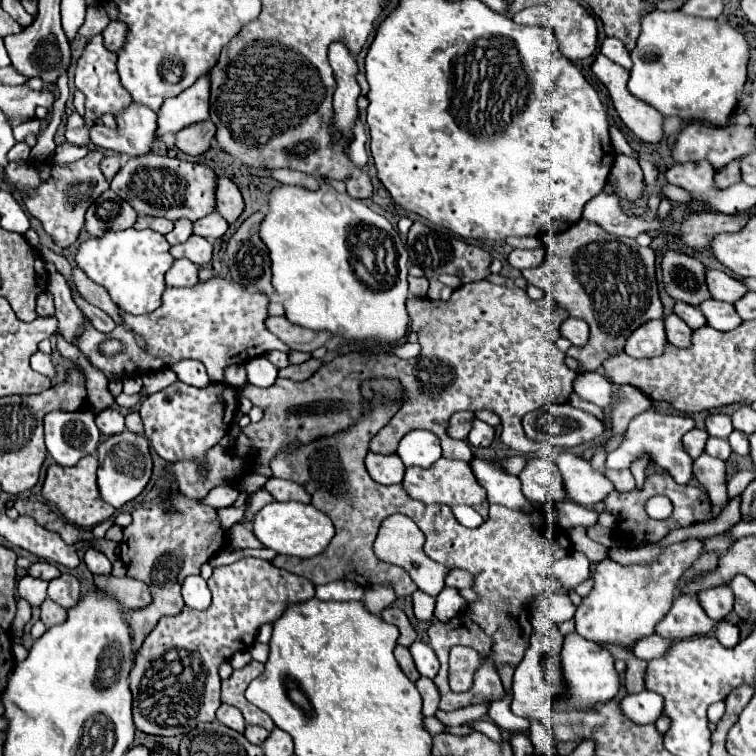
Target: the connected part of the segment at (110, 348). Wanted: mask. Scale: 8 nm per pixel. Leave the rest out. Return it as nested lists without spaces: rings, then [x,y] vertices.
[[[108,338],[108,340],[104,340],[104,342],[100,344],[100,352],[106,354],[106,356],[114,356],[114,354],[118,354],[120,350],[124,350],[124,344],[122,344],[120,340],[116,340],[116,338]]]

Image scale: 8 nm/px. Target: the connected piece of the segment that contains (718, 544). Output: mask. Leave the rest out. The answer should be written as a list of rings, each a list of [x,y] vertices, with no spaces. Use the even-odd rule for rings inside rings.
[[[721,534],[712,538],[704,539],[703,549],[704,551],[715,551],[719,555],[722,555],[733,543],[734,540],[729,538],[726,534]]]

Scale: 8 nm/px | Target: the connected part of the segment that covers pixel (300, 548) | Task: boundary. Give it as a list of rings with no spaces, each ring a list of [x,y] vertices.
[[[270,502],[254,516],[252,524],[254,524],[254,536],[266,548],[272,548],[276,554],[286,554],[296,558],[312,558],[322,554],[336,534],[334,524],[326,514],[302,502]]]

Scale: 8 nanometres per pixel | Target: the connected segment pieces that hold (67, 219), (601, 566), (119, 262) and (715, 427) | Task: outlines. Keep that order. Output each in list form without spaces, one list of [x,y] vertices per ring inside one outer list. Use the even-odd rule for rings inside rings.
[[[90,150],[82,160],[72,162],[68,166],[56,166],[50,162],[36,162],[34,166],[40,172],[42,184],[38,190],[30,192],[26,196],[26,208],[34,218],[38,218],[44,226],[44,230],[54,238],[54,242],[62,248],[68,248],[78,238],[82,226],[84,226],[84,214],[88,206],[108,190],[108,182],[100,170],[104,154],[102,150]]]
[[[686,540],[668,546],[654,564],[622,566],[610,558],[598,562],[596,570],[592,572],[594,588],[582,600],[574,616],[576,632],[600,646],[614,644],[620,648],[628,648],[636,640],[650,636],[676,596],[678,578],[692,566],[700,552],[702,540]]]
[[[126,228],[120,232],[104,234],[102,238],[90,238],[82,242],[74,258],[76,264],[88,274],[88,278],[108,290],[114,304],[130,314],[148,314],[160,306],[160,298],[166,288],[164,274],[174,262],[168,250],[170,244],[162,234],[152,230]]]
[[[712,414],[706,418],[706,432],[714,438],[728,438],[732,430],[732,420],[726,414]]]

